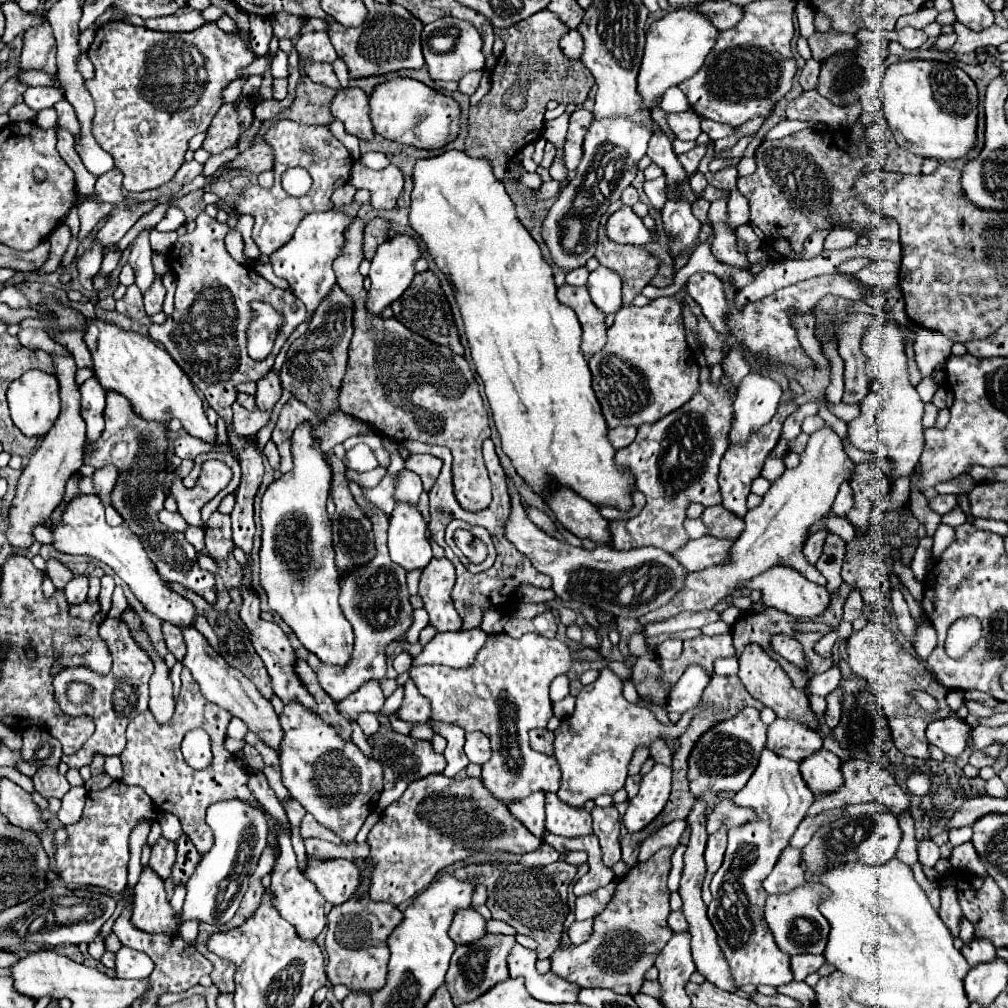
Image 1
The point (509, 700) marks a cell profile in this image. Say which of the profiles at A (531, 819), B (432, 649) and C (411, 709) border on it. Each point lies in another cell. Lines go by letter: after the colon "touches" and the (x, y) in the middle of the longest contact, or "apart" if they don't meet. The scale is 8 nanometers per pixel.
A: touches (526, 796)
B: touches (449, 665)
C: touches (422, 696)

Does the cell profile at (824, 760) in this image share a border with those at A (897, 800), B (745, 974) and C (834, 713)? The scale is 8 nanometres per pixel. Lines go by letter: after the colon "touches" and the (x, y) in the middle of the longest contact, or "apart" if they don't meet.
A: apart
B: touches (805, 781)
C: apart

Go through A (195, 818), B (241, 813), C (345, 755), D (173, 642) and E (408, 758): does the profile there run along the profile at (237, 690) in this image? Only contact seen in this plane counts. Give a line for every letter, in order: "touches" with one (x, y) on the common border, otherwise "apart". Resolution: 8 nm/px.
A: touches (203, 695)
B: apart
C: touches (281, 732)
D: touches (184, 643)
E: apart

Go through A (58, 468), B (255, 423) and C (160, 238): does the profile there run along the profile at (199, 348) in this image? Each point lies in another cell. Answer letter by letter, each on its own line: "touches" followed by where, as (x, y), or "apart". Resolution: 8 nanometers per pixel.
A: apart
B: touches (231, 414)
C: touches (173, 245)

